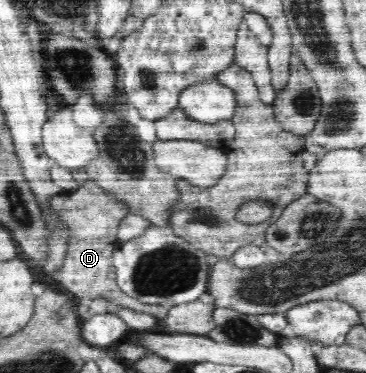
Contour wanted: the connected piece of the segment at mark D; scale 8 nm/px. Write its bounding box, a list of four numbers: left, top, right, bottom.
[49,179,169,320]

